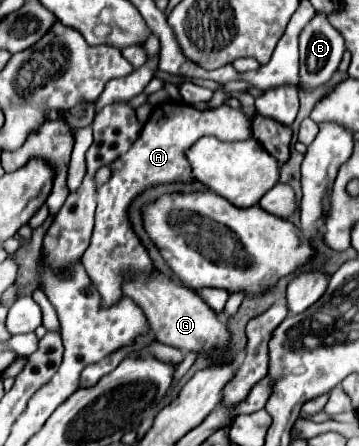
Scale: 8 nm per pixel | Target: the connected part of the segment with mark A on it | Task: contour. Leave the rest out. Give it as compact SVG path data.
M166 99L152 109L146 125L142 127L138 139L132 143L128 153L120 155L110 165L112 175L108 183L104 183L96 193L98 207L94 235L90 247L82 255L82 265L88 277L92 279L96 291L100 293L100 307L112 307L124 297L124 279L132 279L142 273L156 273L156 267L146 247L134 233L132 223L128 219L130 205L138 195L152 187L166 183L194 183L196 177L188 163L188 151L202 137L216 137L220 141L244 141L252 137L252 129L248 117L242 111L232 109L228 105L198 111L190 105L182 105L182 101Z

